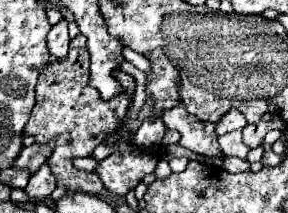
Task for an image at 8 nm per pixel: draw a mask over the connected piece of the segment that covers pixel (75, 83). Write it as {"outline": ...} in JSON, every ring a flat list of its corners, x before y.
{"outline":[[78,34,70,42,68,58,62,60,60,64,48,64,46,70,40,74,40,80,36,84,36,106,32,110,32,116,24,132,28,136,34,136,38,144,46,144,56,138,56,148,48,158,48,164,58,180,58,186,64,186,68,192,106,194,108,190,104,188,104,184,100,184,100,178,90,172,76,170,72,166,72,158,90,156,92,150,102,142,102,138,108,136,108,132,116,130,116,124,120,124,120,120,126,114,126,108,130,104,130,96,136,84,132,76,118,72,116,78,120,80,124,94,104,102,98,98,96,90,88,84,88,66,90,66,90,58,86,50,86,40,84,36]]}

